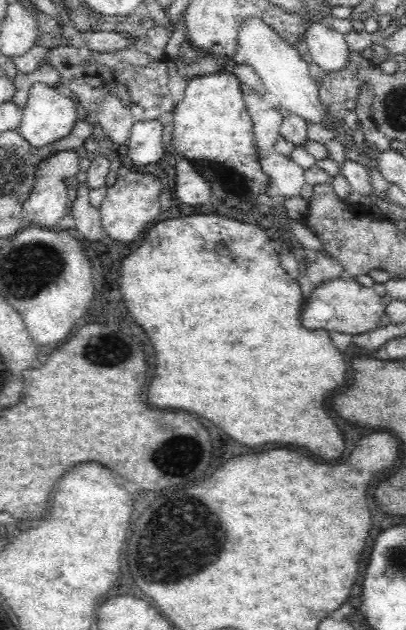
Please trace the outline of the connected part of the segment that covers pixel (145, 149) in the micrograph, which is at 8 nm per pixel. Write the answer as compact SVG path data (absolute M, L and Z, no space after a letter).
M157 120L135 121L130 129L129 141L126 143L130 149L126 157L135 162L137 166L160 162L164 157L161 132L161 124Z

